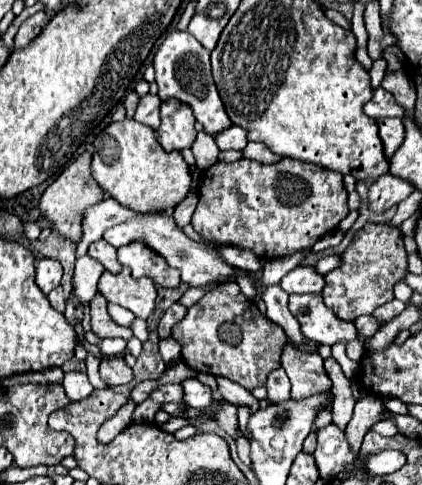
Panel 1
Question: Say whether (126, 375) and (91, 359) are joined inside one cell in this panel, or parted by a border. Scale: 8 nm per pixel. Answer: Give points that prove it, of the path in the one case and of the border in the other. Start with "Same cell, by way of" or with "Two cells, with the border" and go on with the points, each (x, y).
Two cells, with the border (102, 361), (100, 363), (100, 377), (102, 377), (102, 381), (104, 381), (104, 383), (106, 383), (108, 387)

